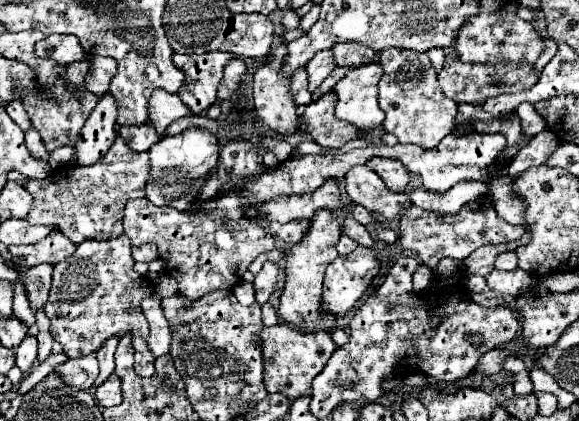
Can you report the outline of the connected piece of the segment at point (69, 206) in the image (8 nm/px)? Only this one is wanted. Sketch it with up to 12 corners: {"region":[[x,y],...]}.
{"region":[[117,133],[81,171],[31,179],[27,221],[75,245],[123,235],[149,153]]}

